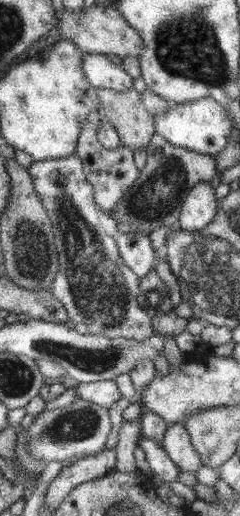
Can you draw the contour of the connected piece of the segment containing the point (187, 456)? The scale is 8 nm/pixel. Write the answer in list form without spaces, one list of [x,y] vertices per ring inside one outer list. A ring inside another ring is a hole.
[[[170,424],[160,444],[180,470],[194,473],[203,465],[200,454],[196,452],[196,447],[192,445],[190,435],[182,424]]]

